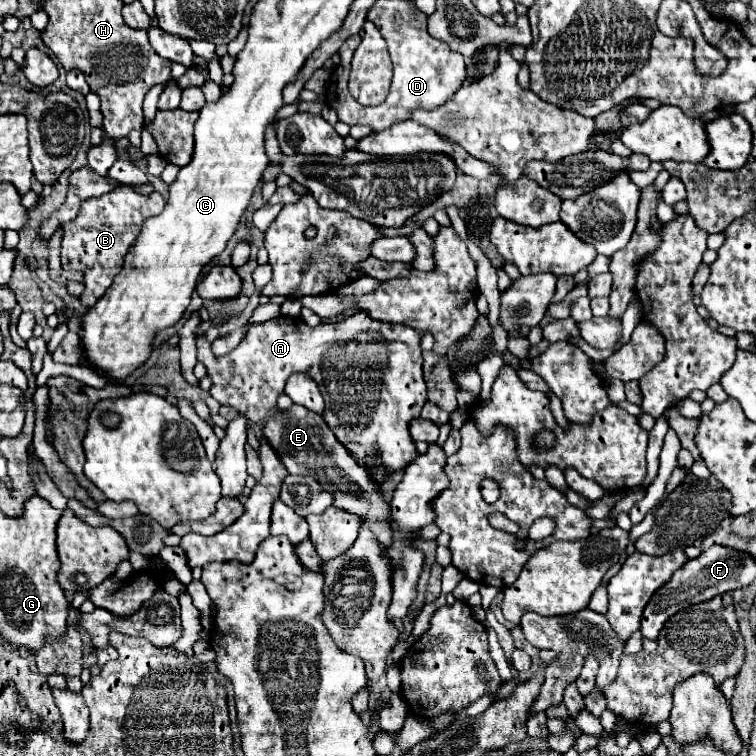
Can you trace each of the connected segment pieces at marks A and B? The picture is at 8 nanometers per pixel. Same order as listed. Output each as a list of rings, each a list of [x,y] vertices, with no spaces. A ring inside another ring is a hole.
[[[358,313],[358,315],[354,315],[354,317],[348,317],[348,319],[340,319],[340,321],[332,321],[332,323],[320,323],[318,327],[308,327],[302,319],[296,319],[296,317],[278,317],[278,319],[272,319],[272,321],[266,321],[266,323],[260,323],[260,325],[252,325],[250,329],[248,329],[248,333],[244,335],[244,339],[240,341],[240,345],[234,349],[234,351],[230,351],[230,353],[226,353],[224,357],[214,357],[214,353],[210,351],[210,343],[204,339],[204,335],[198,335],[198,339],[196,339],[196,345],[198,345],[198,361],[202,361],[204,365],[206,365],[206,369],[208,369],[208,375],[212,377],[212,389],[210,389],[210,393],[212,393],[212,397],[218,401],[218,403],[222,403],[222,405],[230,405],[230,407],[234,407],[240,415],[248,415],[248,419],[250,421],[254,421],[254,423],[262,423],[264,421],[264,417],[268,417],[268,413],[272,411],[272,409],[276,409],[276,399],[278,399],[278,395],[282,394],[284,392],[284,387],[286,384],[286,381],[292,373],[308,373],[308,375],[312,375],[314,377],[314,381],[320,385],[320,391],[322,391],[322,397],[324,397],[324,401],[326,401],[326,423],[328,423],[328,427],[332,429],[332,433],[336,435],[336,439],[354,455],[354,459],[362,465],[362,467],[366,467],[366,471],[368,471],[368,475],[372,477],[372,481],[374,483],[382,483],[382,481],[386,481],[386,477],[390,477],[392,473],[396,473],[396,471],[402,471],[406,465],[410,465],[416,457],[418,457],[418,451],[416,451],[416,445],[414,445],[414,439],[412,439],[412,435],[410,435],[410,423],[414,421],[414,419],[418,419],[420,417],[420,411],[422,411],[422,407],[424,407],[424,403],[428,401],[426,399],[426,383],[424,383],[424,379],[422,379],[422,351],[420,351],[420,335],[416,335],[416,331],[410,331],[408,327],[400,327],[400,325],[386,325],[386,323],[374,323],[374,319],[368,319],[366,315],[362,315],[362,313]],[[366,457],[380,457],[382,459],[382,463],[384,463],[384,473],[386,473],[386,477],[382,479],[382,477],[378,477],[376,475],[376,471],[374,471],[374,467],[368,467],[368,463],[366,463]]]
[[[122,185],[112,189],[110,193],[84,201],[76,219],[62,225],[62,267],[84,273],[86,289],[78,299],[86,309],[106,293],[114,277],[120,273],[124,255],[138,237],[142,223],[159,215],[165,205],[166,201],[157,191],[150,195],[136,195],[128,185]]]

